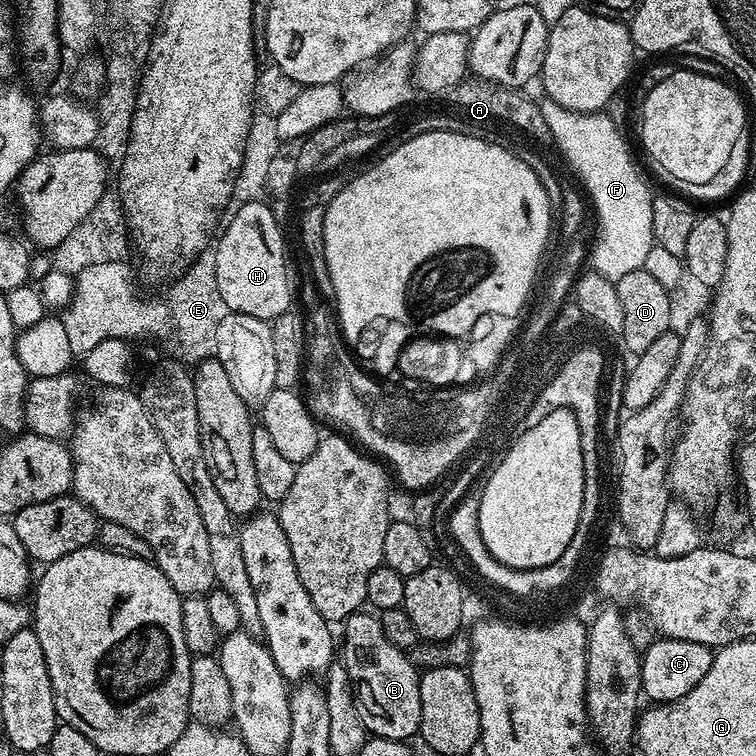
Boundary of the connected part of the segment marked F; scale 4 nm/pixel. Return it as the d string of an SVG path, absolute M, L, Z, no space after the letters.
M550 99L540 104L540 110L559 154L568 159L591 207L596 207L597 240L592 248L591 271L617 280L630 270L642 268L654 246L650 215L653 193L640 177L621 129L603 111L571 112Z

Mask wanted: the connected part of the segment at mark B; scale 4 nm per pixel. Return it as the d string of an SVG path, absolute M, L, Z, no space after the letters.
M368 610L355 612L354 615L343 621L342 628L344 628L342 663L352 683L352 692L356 695L358 714L362 718L365 729L371 735L373 732L374 735L381 736L384 742L411 741L411 736L415 737L419 733L422 722L421 673L408 661L408 653L405 649L394 646L394 642L390 642L384 637L379 615Z

